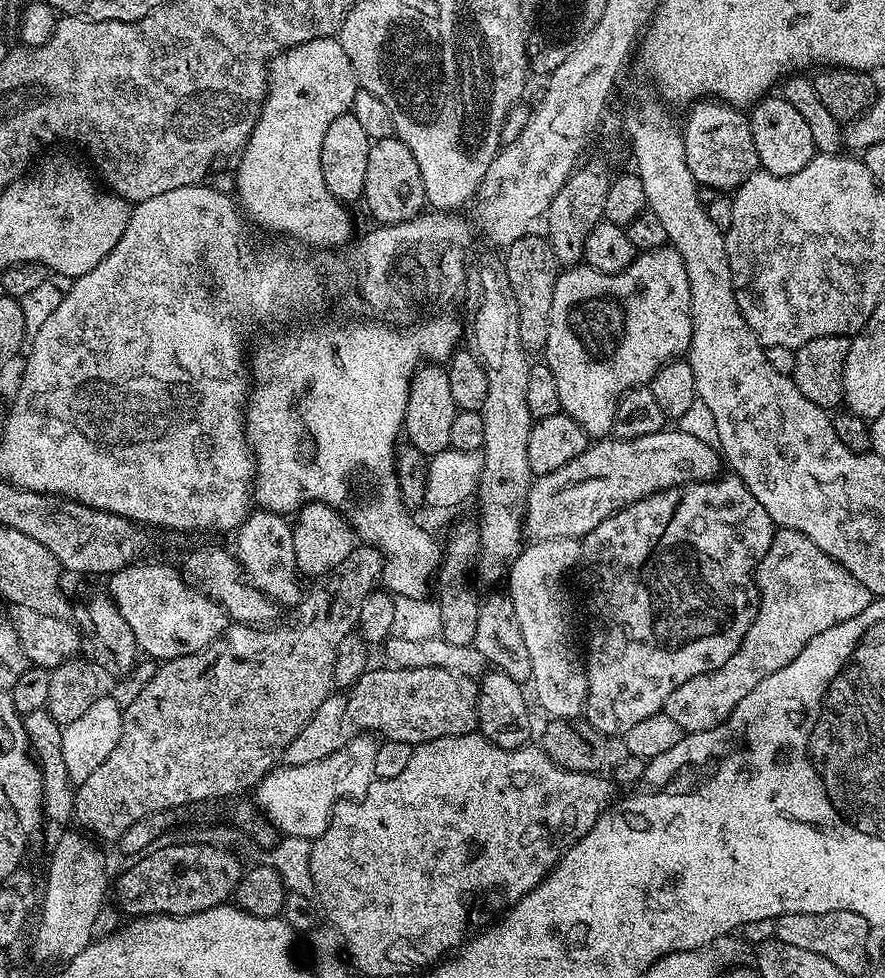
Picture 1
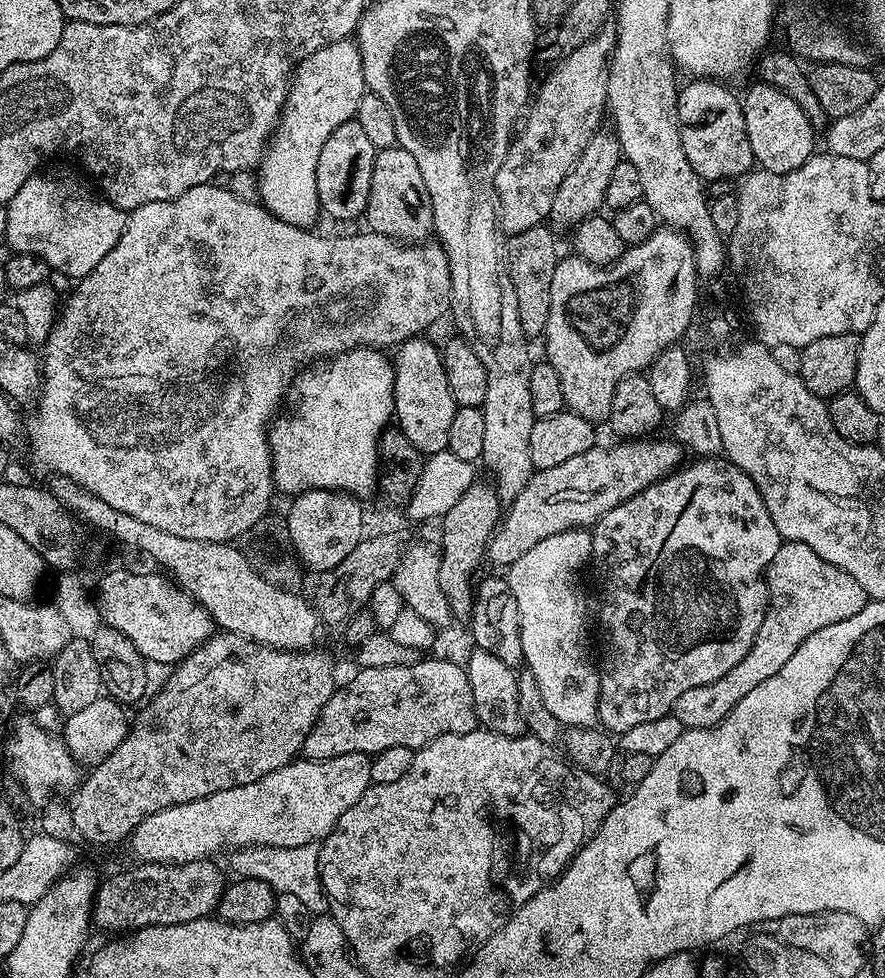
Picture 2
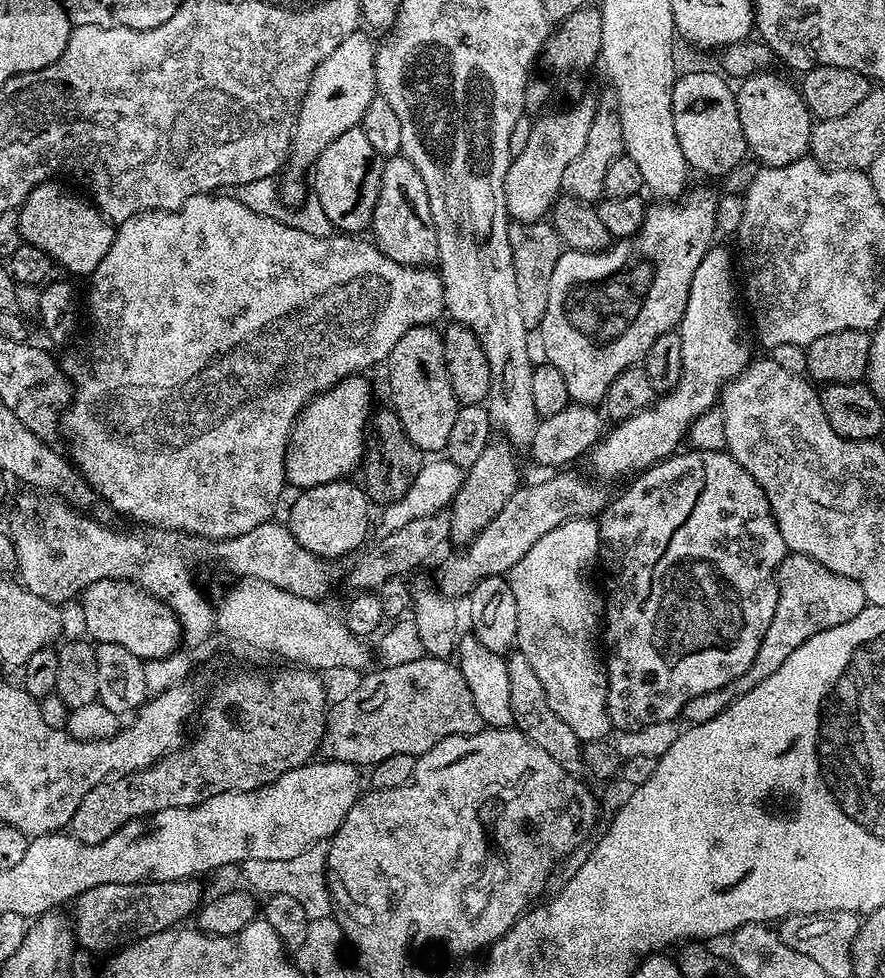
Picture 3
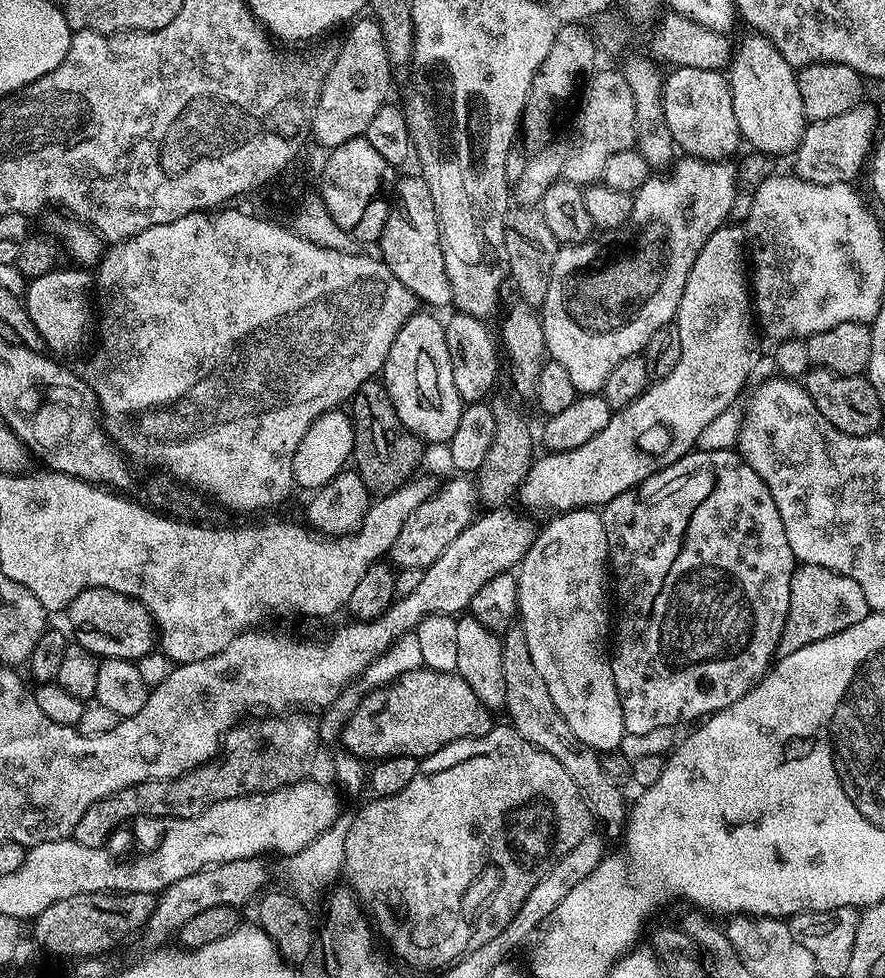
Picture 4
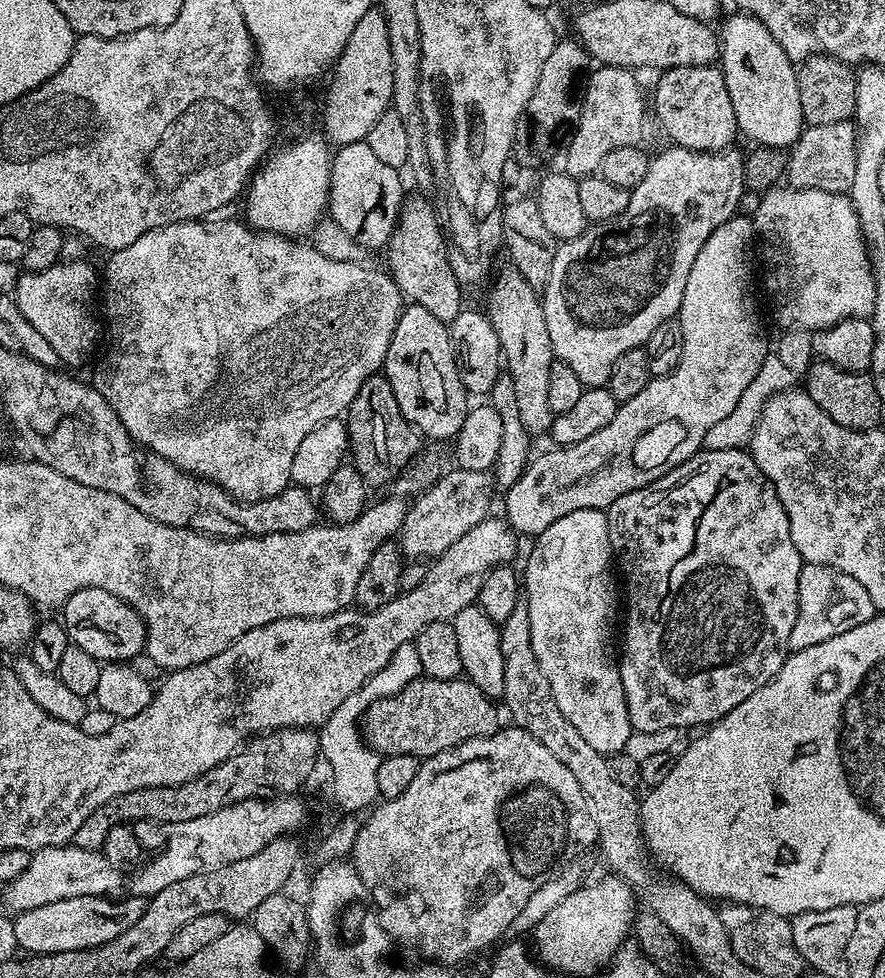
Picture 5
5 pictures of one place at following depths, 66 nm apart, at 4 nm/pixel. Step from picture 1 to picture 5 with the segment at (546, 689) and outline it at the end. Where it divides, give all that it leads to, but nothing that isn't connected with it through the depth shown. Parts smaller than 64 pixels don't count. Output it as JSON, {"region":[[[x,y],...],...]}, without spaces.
{"region":[[[577,506],[570,514],[553,520],[548,529],[535,537],[533,544],[536,545],[533,546],[532,553],[528,556],[528,569],[522,572],[522,592],[526,597],[530,618],[533,622],[538,622],[538,651],[540,654],[542,674],[546,674],[546,678],[550,682],[550,690],[558,702],[558,710],[562,710],[562,714],[566,714],[570,726],[574,726],[574,730],[578,730],[578,734],[582,738],[586,738],[586,742],[590,742],[590,746],[594,746],[594,750],[605,754],[623,752],[626,742],[634,729],[628,717],[628,711],[626,710],[626,694],[622,690],[622,678],[620,677],[620,665],[618,663],[618,648],[614,640],[612,644],[612,635],[614,635],[615,632],[617,635],[618,632],[618,616],[616,620],[616,592],[618,596],[618,588],[617,585],[616,588],[612,585],[614,557],[612,555],[610,534],[608,533],[607,515],[599,508]]]}

